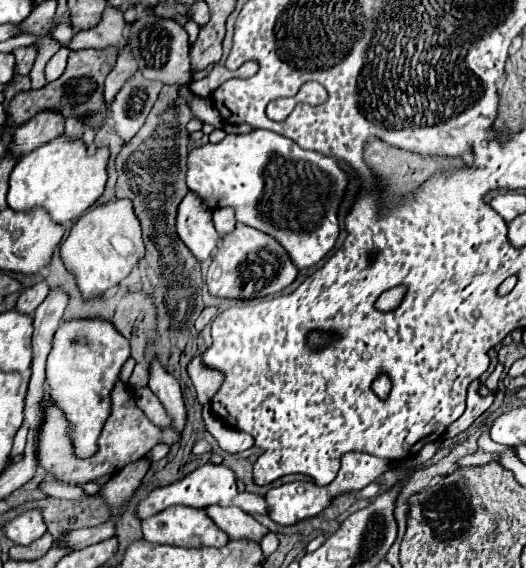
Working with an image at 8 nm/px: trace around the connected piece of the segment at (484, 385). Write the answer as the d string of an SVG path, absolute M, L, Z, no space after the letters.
M500 362L496 368L494 368L493 373L489 376L489 378L486 381L482 381L480 384L480 394L482 396L486 396L486 394L491 394L496 392L498 388L498 380L500 379L500 376L502 372L504 372L506 368L504 368L504 364Z

